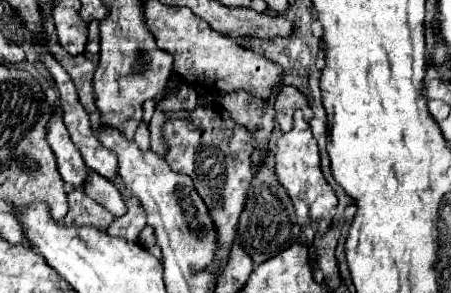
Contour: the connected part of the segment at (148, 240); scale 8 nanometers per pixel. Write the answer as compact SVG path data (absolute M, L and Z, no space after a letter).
M146 225L146 227L140 231L138 241L140 241L140 243L142 243L150 253L154 253L156 257L162 257L160 249L158 249L158 245L156 245L156 241L154 241L154 231L150 229L150 225Z

